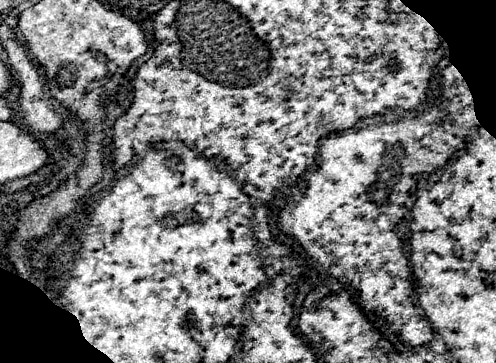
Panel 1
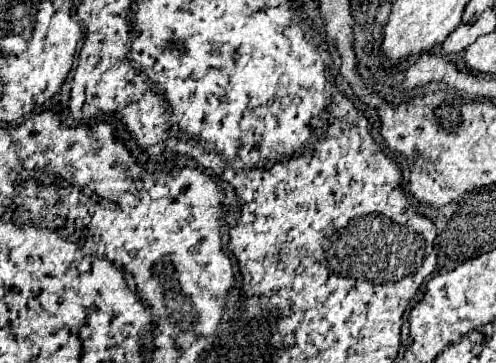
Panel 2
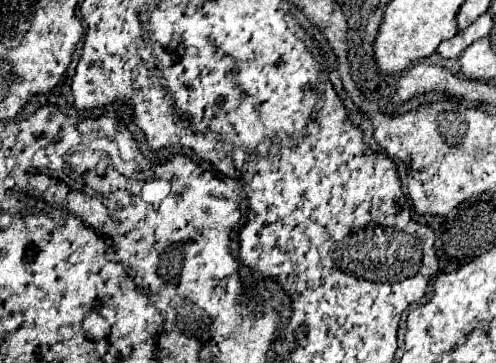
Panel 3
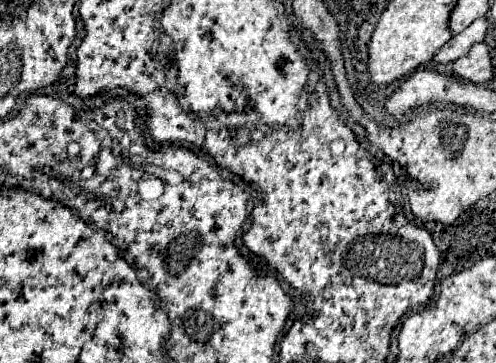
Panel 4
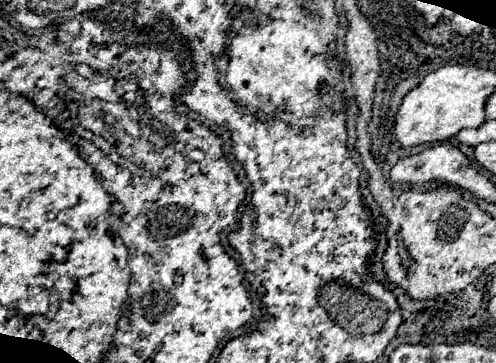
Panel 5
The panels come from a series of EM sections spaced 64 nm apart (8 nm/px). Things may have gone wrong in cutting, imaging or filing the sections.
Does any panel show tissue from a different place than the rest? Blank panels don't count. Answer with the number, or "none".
none

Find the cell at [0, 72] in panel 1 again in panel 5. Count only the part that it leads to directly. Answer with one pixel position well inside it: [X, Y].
[493, 158]

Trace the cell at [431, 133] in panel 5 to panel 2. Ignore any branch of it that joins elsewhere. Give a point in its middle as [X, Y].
[430, 9]

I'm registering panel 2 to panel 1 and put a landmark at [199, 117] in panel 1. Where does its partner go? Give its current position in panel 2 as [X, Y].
[329, 185]

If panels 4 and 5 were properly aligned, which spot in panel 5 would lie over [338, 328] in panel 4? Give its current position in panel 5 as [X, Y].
[280, 350]

